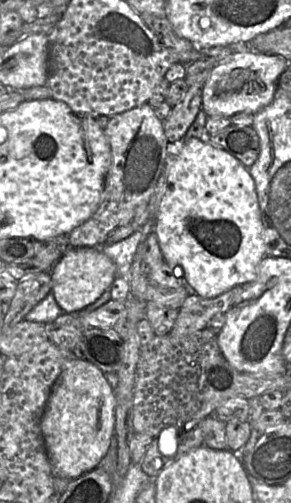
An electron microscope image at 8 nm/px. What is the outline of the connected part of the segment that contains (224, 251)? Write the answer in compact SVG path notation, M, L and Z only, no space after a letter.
M189 138L175 156L167 156L167 182L165 193L161 199L159 213L155 225L155 233L163 255L164 261L171 267L180 267L185 286L196 295L203 298L214 298L229 291L235 286L254 281L257 276L258 265L265 253L265 241L263 236L263 225L260 217L260 209L255 189L255 182L246 168L237 158L227 151L205 143L199 138Z

